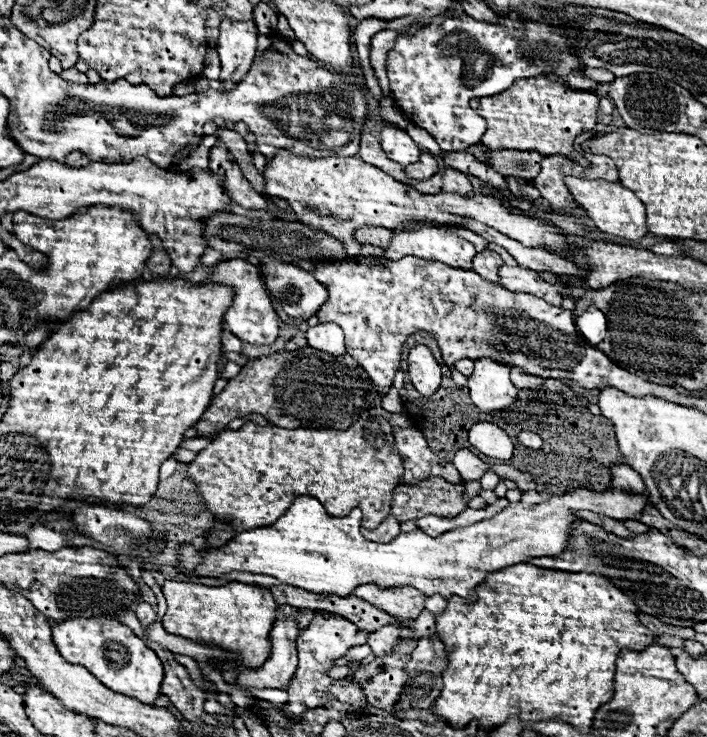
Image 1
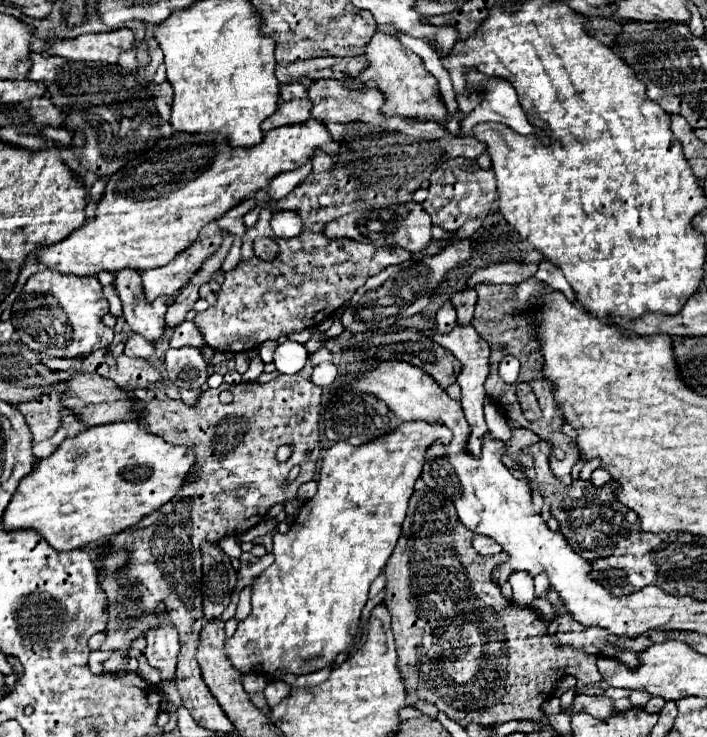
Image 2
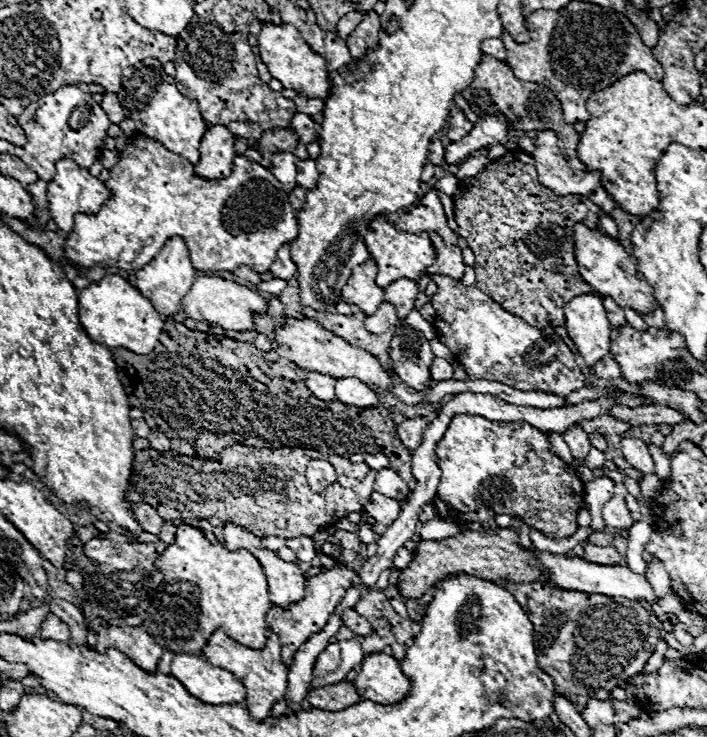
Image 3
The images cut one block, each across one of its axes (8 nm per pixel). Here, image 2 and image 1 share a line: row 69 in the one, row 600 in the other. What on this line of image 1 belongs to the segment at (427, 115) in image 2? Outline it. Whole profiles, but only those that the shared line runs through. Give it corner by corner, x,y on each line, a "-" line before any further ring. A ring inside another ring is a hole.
362,584
354,590
354,594
400,620
416,618
424,610
426,602
426,596
412,586
392,586
382,590
374,584

